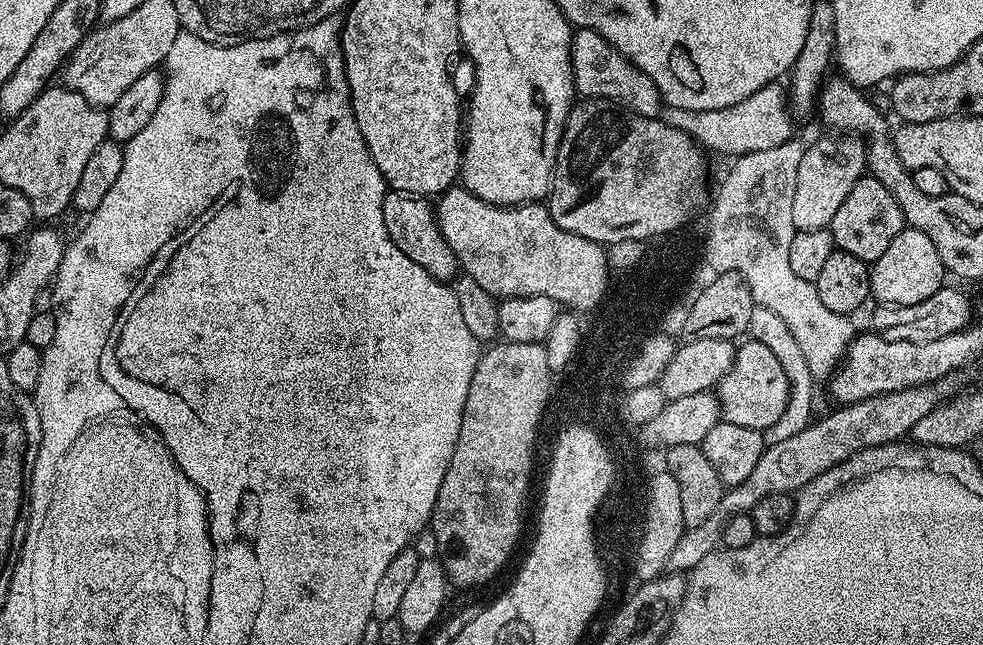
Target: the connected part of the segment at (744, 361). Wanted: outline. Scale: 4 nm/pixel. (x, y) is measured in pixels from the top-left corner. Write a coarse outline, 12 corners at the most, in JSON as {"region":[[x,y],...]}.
{"region":[[745,339],[718,385],[723,423],[766,429],[790,402],[779,358]]}

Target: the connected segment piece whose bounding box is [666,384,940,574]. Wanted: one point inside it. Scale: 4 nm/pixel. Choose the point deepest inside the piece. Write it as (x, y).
(789, 465)

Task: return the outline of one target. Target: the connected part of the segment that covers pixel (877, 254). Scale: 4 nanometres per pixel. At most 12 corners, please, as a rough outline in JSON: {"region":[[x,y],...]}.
{"region":[[870,174],[831,222],[837,249],[871,262],[905,228],[890,190]]}

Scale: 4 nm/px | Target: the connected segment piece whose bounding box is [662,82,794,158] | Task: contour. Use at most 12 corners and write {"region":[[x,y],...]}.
{"region":[[783,83],[662,118],[728,158],[793,139]]}

